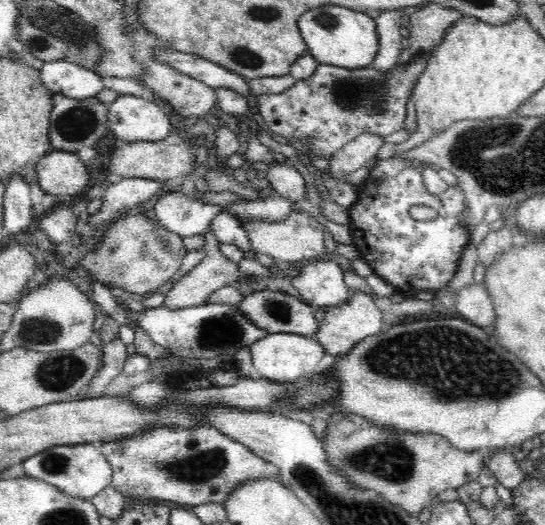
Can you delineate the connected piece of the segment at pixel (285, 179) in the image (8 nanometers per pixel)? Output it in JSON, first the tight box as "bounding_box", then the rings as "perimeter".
{"bounding_box":[266,165,307,202],"perimeter":[[[273,165],[266,178],[269,184],[278,193],[279,196],[292,200],[293,202],[301,202],[307,198],[307,182],[301,176],[301,173],[293,167],[287,165]]]}

